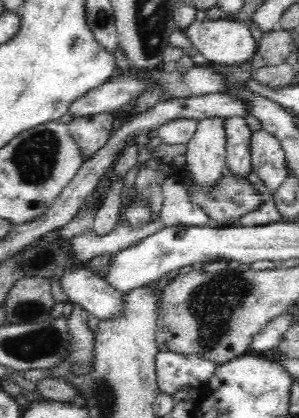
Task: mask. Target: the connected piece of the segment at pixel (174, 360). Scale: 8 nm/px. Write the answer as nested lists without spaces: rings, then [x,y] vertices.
[[[159,351],[156,356],[156,378],[159,390],[173,397],[182,387],[202,388],[210,379],[220,364],[201,355],[186,355],[175,351]]]

